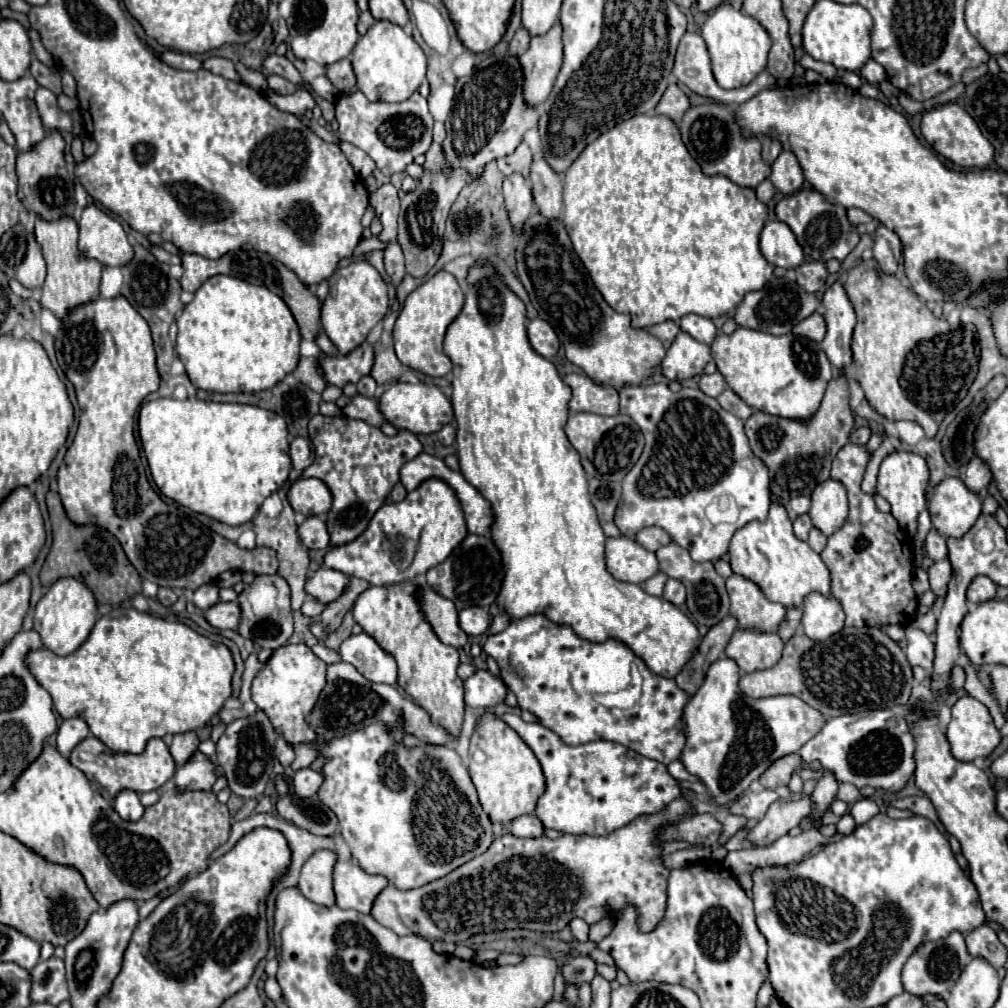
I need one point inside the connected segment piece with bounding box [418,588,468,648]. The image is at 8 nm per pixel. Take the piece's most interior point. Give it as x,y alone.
441,613

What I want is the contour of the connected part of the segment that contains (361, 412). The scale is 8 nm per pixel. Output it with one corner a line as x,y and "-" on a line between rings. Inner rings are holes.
356,396
356,398
352,398
352,402
350,402
342,412
344,412
344,416
348,416
348,418
364,420
366,424
376,426
376,428
380,428
382,422
384,422
384,418
382,418
382,414
380,414
380,410
378,410
378,402
372,400
372,398
366,398
366,396

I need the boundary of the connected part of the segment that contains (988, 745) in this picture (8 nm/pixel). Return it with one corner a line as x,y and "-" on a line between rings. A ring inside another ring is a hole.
962,696
952,706
952,720
946,736
954,758
966,762
988,756
1000,744
1000,732
996,730
988,708
972,696

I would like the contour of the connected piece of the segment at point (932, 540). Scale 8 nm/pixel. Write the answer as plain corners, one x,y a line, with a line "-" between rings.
934,528
928,532
926,536
926,554
936,562
936,560
942,560
948,556
948,550
946,550
946,538
940,536

